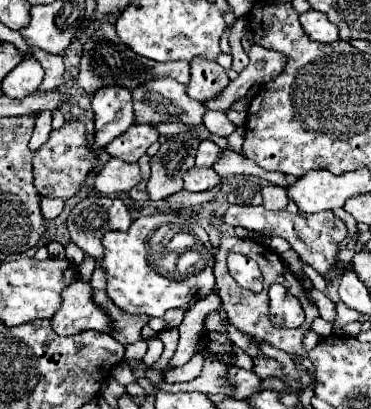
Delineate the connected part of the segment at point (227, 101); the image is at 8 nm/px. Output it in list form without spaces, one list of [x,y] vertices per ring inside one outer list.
[[[253,44],[247,54],[249,54],[249,66],[243,72],[239,72],[237,80],[229,82],[223,96],[217,96],[215,100],[205,102],[205,106],[209,110],[229,108],[235,100],[245,96],[255,82],[265,84],[265,82],[273,80],[275,76],[279,76],[283,72],[283,68],[287,66],[287,56],[283,56],[281,52],[257,46],[257,44]]]

